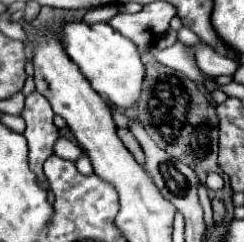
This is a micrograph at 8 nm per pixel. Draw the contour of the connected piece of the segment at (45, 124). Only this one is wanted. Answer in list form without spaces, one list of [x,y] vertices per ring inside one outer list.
[[[34,91],[26,95],[22,117],[26,121],[24,137],[28,139],[30,167],[36,173],[38,184],[48,191],[49,183],[43,172],[43,164],[54,153],[54,143],[60,137],[60,131],[54,125],[54,111],[48,99]]]

